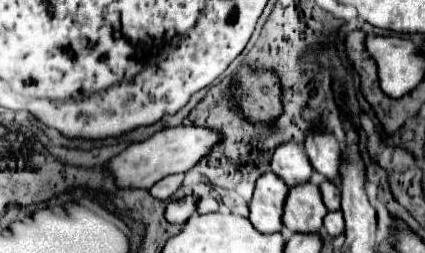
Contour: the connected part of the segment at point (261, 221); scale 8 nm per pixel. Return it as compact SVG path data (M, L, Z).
M265 172L257 180L257 188L249 204L249 210L251 210L249 220L261 234L281 232L283 228L281 218L283 218L287 194L289 194L289 188L273 172Z

